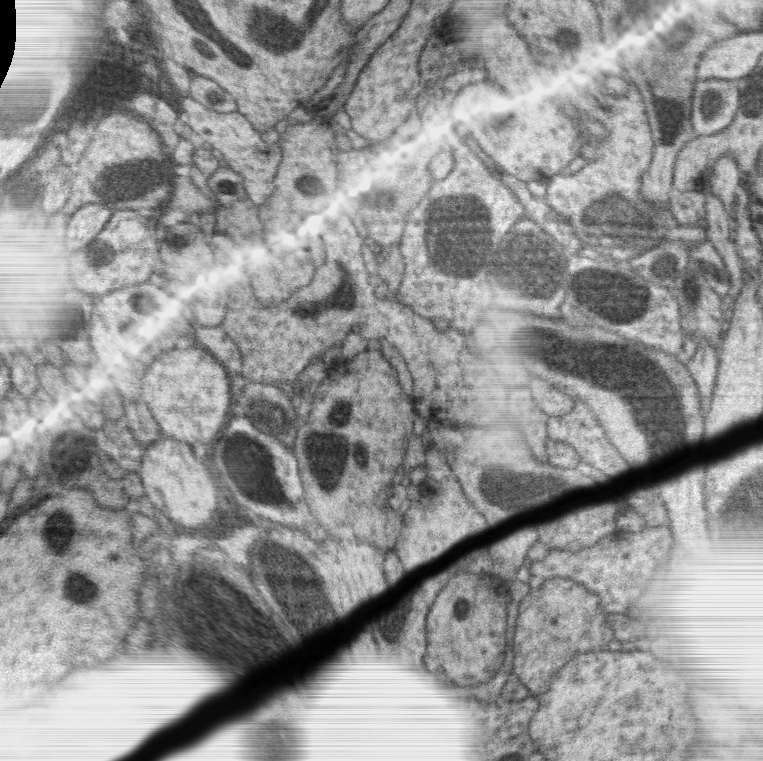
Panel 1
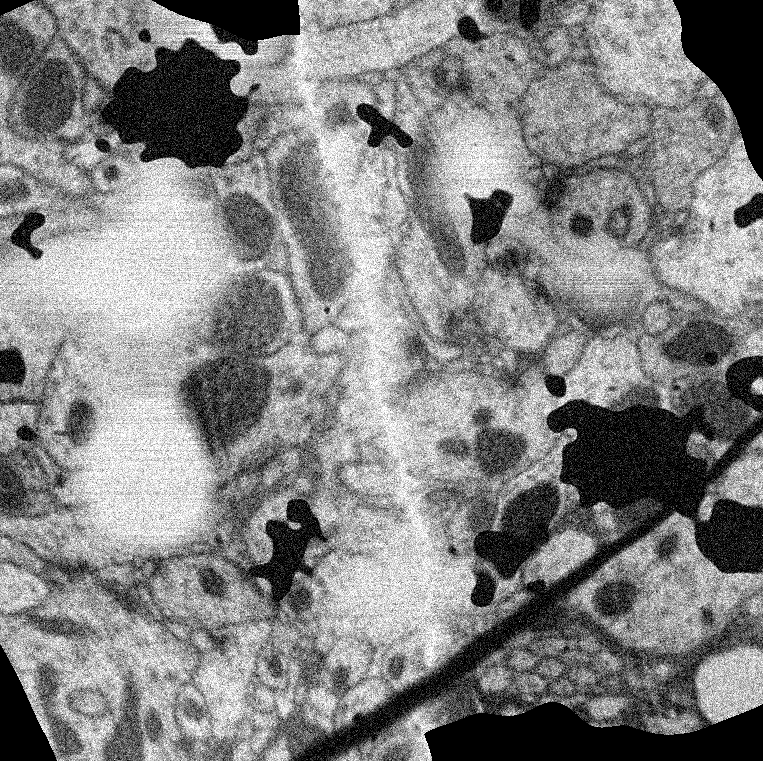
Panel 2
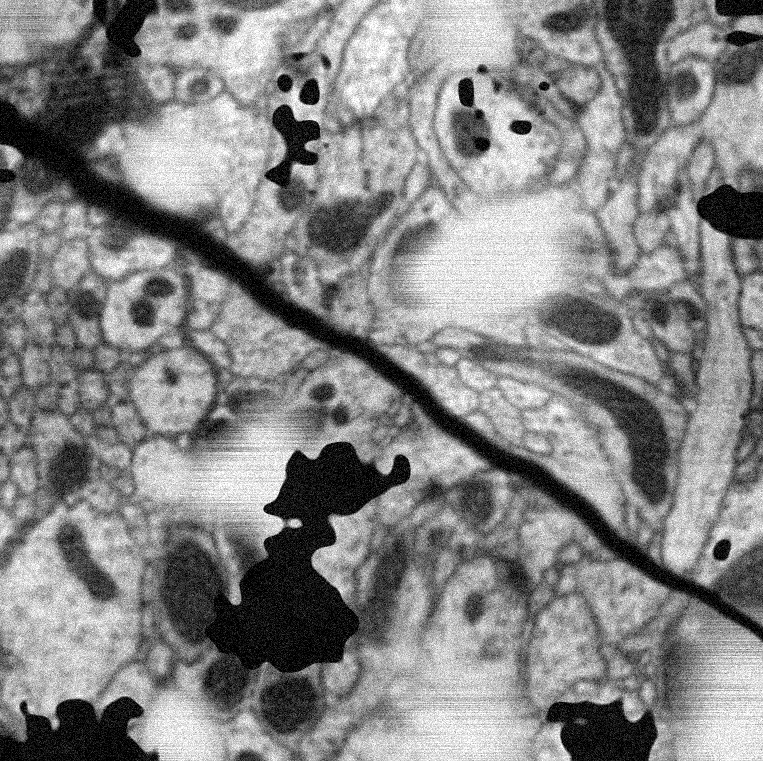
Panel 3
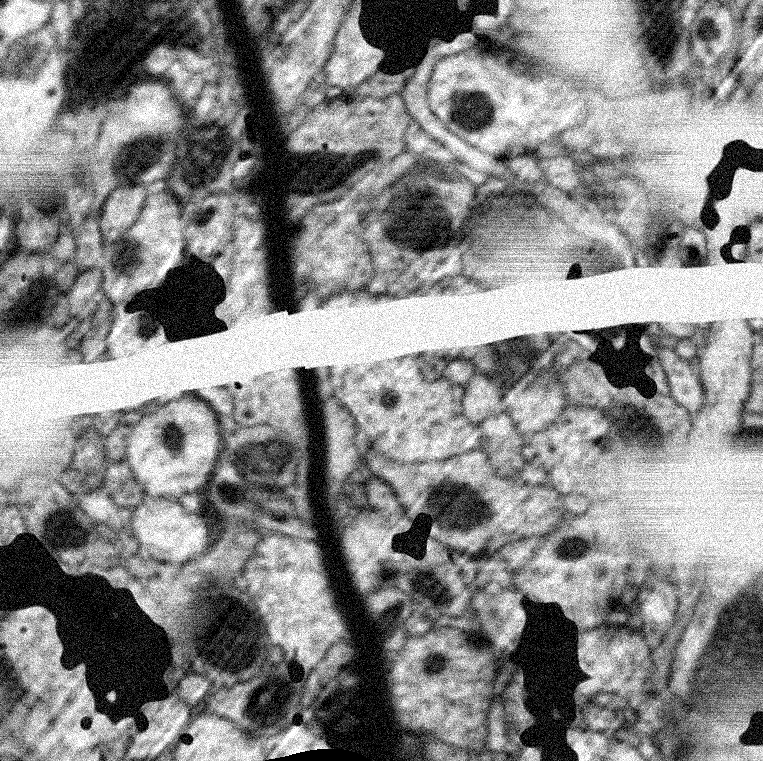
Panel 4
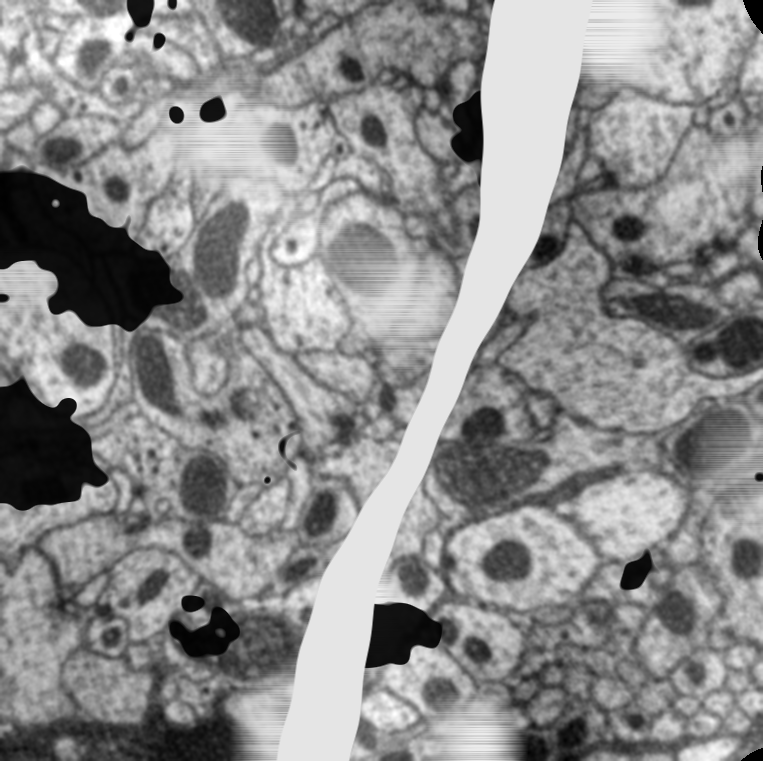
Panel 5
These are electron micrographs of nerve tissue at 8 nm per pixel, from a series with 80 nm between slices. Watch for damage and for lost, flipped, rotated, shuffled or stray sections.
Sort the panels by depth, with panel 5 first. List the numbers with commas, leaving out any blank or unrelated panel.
5, 4, 3, 1, 2

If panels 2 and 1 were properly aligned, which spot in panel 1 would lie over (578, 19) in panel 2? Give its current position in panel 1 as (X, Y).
(652, 652)

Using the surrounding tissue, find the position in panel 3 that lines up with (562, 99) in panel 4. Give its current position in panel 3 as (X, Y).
(554, 135)

